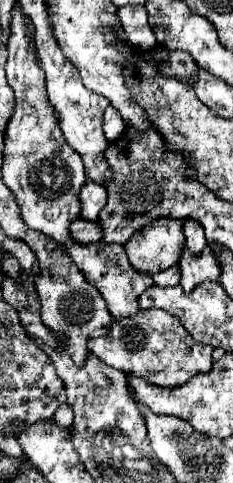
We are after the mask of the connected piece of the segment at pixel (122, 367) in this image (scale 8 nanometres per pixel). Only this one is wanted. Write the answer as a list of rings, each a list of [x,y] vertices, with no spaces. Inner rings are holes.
[[[160,308],[140,310],[136,316],[130,316],[130,320],[114,322],[108,336],[90,340],[90,352],[104,364],[126,374],[132,372],[134,376],[162,388],[178,388],[198,372],[208,372],[208,368],[212,368],[212,348],[196,344],[180,320]]]

